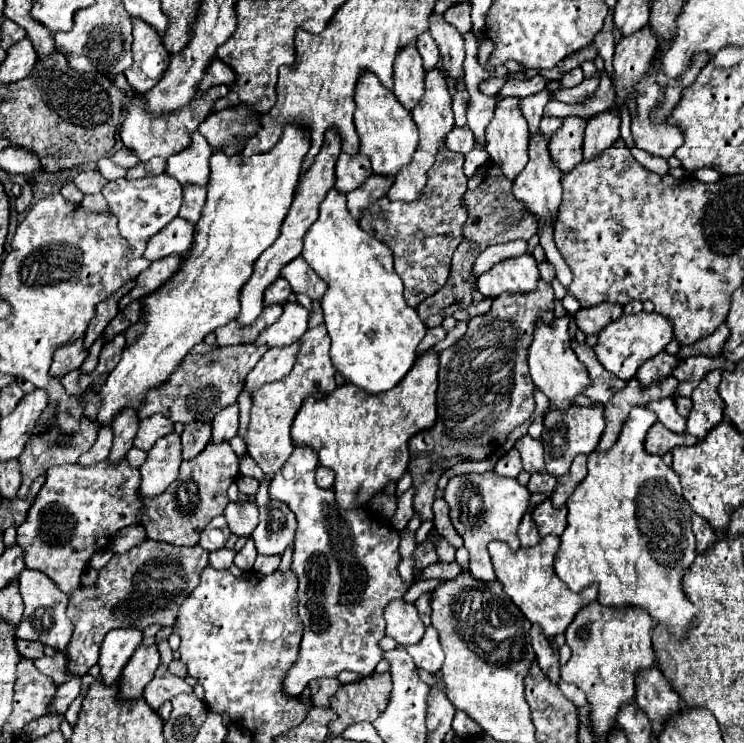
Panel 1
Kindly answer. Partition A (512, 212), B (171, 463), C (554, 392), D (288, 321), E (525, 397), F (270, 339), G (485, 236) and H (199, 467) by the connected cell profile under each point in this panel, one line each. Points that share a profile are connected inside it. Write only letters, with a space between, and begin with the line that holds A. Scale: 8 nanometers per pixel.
A G
B
C
D F
E
H

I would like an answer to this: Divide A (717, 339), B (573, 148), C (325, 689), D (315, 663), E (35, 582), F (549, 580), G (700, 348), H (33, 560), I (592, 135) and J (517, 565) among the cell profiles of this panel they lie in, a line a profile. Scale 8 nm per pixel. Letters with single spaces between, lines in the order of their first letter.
A G
B
C
D
E
F J
H
I

